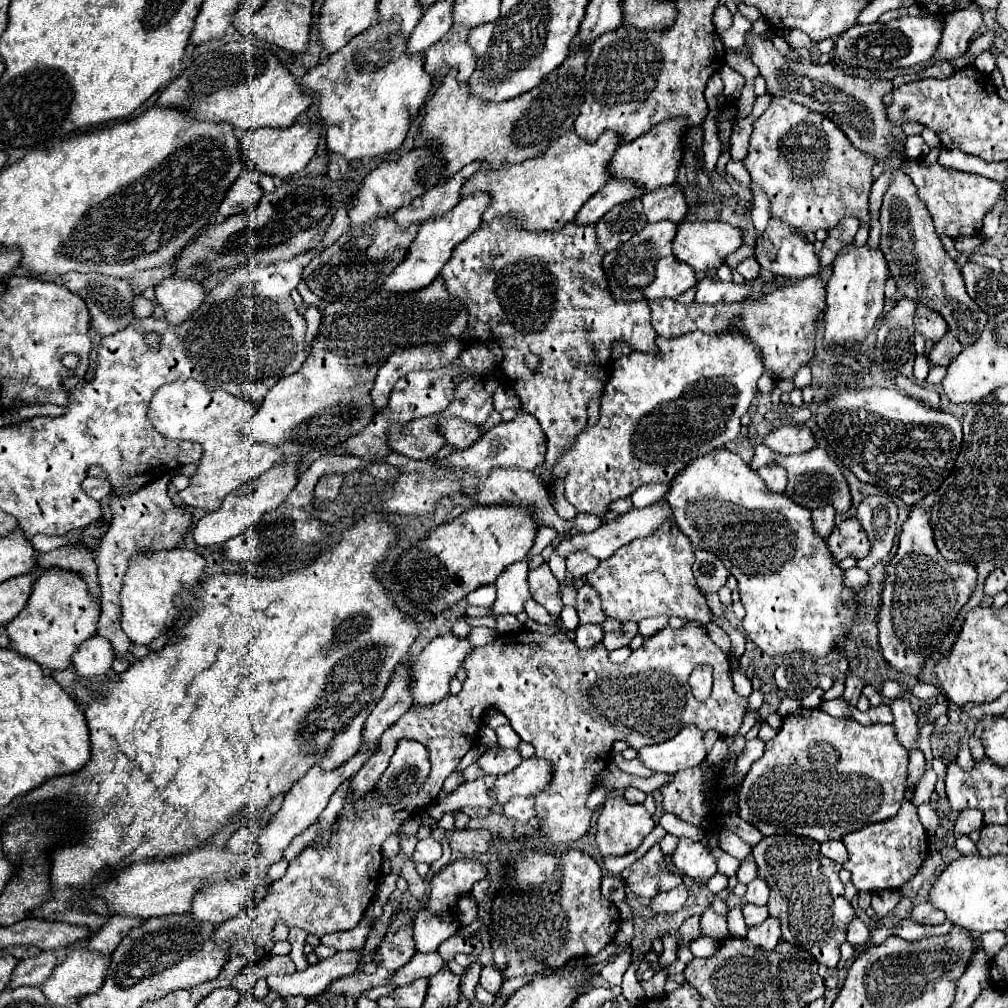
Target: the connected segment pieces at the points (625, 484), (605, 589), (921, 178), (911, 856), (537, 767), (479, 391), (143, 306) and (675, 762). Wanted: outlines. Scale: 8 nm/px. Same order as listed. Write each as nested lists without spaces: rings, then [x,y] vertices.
[[[688,332],[672,340],[658,336],[656,344],[660,346],[660,356],[632,352],[614,362],[612,378],[600,400],[600,420],[584,428],[574,444],[564,448],[552,470],[544,464],[536,468],[536,476],[542,478],[544,486],[550,476],[552,484],[562,480],[566,500],[578,512],[602,516],[610,502],[632,496],[632,492],[644,484],[670,484],[692,458],[722,448],[740,434],[740,418],[750,410],[756,396],[756,382],[764,372],[760,366],[760,352],[752,342],[740,334],[708,336],[702,332]]]
[[[666,518],[656,532],[644,538],[636,538],[628,542],[628,546],[624,544],[620,550],[616,550],[616,554],[612,554],[612,558],[602,560],[600,566],[588,574],[588,582],[604,600],[606,614],[620,622],[630,622],[630,620],[640,622],[652,616],[668,616],[668,618],[678,616],[684,620],[708,624],[712,620],[712,612],[706,604],[706,598],[696,590],[696,582],[692,576],[692,562],[694,562],[694,550],[690,548],[688,538],[680,534],[680,530],[676,530],[676,524],[672,522],[672,518]]]
[[[908,158],[904,162],[904,172],[910,176],[918,190],[918,198],[926,204],[934,228],[938,236],[948,236],[948,238],[960,238],[966,234],[976,234],[978,232],[978,222],[984,218],[984,214],[996,204],[1002,186],[994,180],[988,180],[980,174],[970,174],[970,172],[960,172],[954,168],[946,168],[942,164],[926,164],[924,158]]]
[[[904,802],[900,814],[888,818],[884,822],[876,822],[872,826],[864,826],[864,830],[856,830],[846,834],[842,842],[848,848],[848,860],[842,864],[852,872],[852,884],[862,892],[874,890],[898,890],[904,882],[908,882],[922,862],[928,856],[928,834],[918,820],[918,812],[912,802]]]
[[[528,758],[512,772],[498,776],[494,784],[492,800],[502,806],[514,796],[532,796],[548,786],[548,762],[538,758]]]
[[[466,376],[458,382],[454,400],[444,414],[456,414],[460,418],[468,418],[468,422],[484,424],[492,410],[492,394],[482,388],[482,380],[476,376]]]
[[[136,296],[136,304],[134,304],[136,318],[146,318],[152,314],[152,310],[154,310],[154,304],[150,300],[144,300],[144,296]]]
[[[694,726],[680,730],[680,734],[676,734],[676,738],[670,738],[668,742],[640,748],[638,758],[652,772],[676,774],[684,768],[698,766],[706,758],[702,736],[704,732],[696,730]]]

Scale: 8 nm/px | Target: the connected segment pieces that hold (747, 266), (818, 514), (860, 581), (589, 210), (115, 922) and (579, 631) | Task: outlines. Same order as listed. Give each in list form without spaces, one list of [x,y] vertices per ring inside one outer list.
[[[750,256],[750,258],[742,260],[742,262],[736,266],[736,270],[738,270],[746,280],[754,280],[754,278],[758,278],[758,274],[760,274],[760,264],[756,262],[754,256]]]
[[[830,504],[812,510],[814,530],[820,532],[824,538],[832,532],[832,526],[834,526],[834,514],[836,514],[836,510],[834,510],[834,506],[830,506]]]
[[[850,568],[850,570],[846,570],[844,572],[846,576],[846,584],[850,586],[850,588],[854,588],[854,590],[860,590],[866,582],[868,582],[868,572],[866,570],[862,570],[862,568]]]
[[[606,182],[576,214],[574,222],[578,226],[586,226],[586,224],[596,224],[608,210],[612,210],[612,206],[622,204],[632,200],[632,194],[636,194],[636,190],[632,190],[632,186],[620,186],[620,182]]]
[[[116,914],[116,916],[108,918],[108,922],[100,928],[100,934],[96,934],[88,940],[88,950],[114,952],[114,948],[120,944],[120,940],[124,936],[128,936],[130,930],[138,928],[142,922],[144,922],[144,918],[124,916],[124,914]]]
[[[596,624],[579,625],[576,628],[576,640],[574,642],[578,648],[596,646],[596,642],[602,642],[602,628]]]

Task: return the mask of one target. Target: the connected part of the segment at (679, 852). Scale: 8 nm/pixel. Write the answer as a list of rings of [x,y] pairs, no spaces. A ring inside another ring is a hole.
[[[680,838],[678,848],[672,854],[672,862],[698,886],[706,886],[706,882],[716,874],[716,860],[712,852],[702,842],[688,838]]]

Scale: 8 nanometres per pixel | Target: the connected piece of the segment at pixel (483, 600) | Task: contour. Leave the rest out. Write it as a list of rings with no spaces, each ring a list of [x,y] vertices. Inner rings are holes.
[[[488,584],[488,586],[480,586],[480,590],[474,590],[472,594],[468,594],[468,604],[472,606],[484,606],[490,608],[496,600],[496,586]]]

